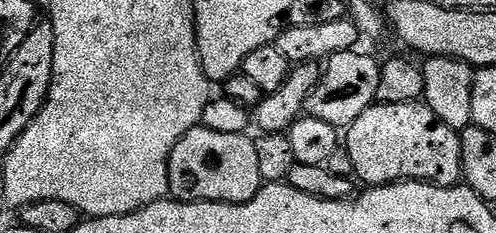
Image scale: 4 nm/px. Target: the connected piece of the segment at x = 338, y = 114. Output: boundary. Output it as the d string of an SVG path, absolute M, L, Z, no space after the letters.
M356 49L337 53L326 60L319 84L307 98L307 115L317 117L321 121L329 121L329 125L337 129L346 129L353 125L353 121L357 121L357 117L361 117L361 113L365 113L365 109L369 109L375 103L381 63L373 56L362 55L361 52L362 50Z

